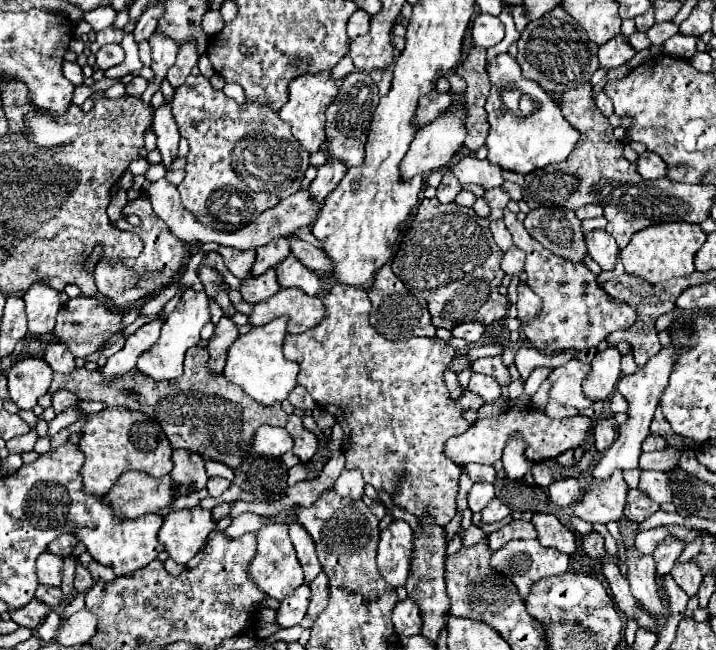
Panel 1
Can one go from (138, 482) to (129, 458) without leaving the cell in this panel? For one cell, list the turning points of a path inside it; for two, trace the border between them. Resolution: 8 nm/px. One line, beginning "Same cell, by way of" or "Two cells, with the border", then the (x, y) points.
Two cells, with the border (106, 495), (107, 492), (111, 491), (111, 488), (115, 487), (119, 476), (131, 470), (146, 472), (154, 477), (170, 474)

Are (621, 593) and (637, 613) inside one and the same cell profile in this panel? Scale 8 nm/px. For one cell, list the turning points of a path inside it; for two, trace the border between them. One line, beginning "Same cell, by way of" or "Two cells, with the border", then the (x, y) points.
Same cell, by way of (626, 606)

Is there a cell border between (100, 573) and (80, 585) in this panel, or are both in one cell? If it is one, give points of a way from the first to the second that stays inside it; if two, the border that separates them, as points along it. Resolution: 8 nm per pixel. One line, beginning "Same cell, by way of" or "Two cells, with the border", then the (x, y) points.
Two cells, with the border (79, 557), (79, 560), (83, 563), (83, 566), (85, 566), (85, 568), (88, 568), (89, 572), (91, 572), (92, 579), (96, 583)

